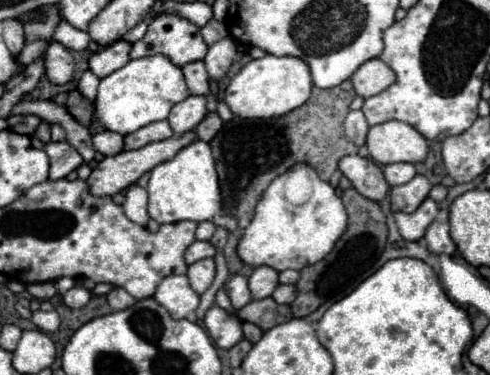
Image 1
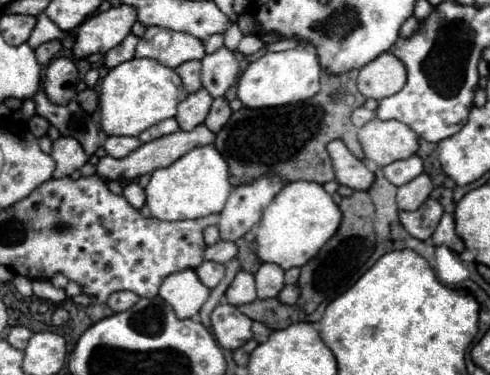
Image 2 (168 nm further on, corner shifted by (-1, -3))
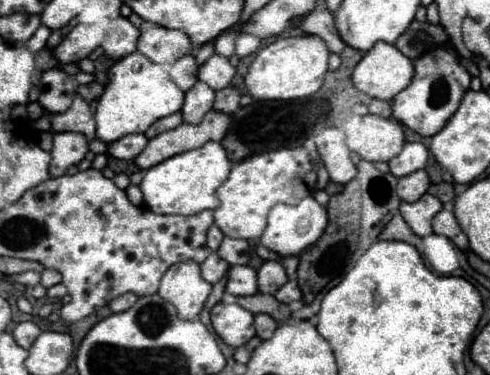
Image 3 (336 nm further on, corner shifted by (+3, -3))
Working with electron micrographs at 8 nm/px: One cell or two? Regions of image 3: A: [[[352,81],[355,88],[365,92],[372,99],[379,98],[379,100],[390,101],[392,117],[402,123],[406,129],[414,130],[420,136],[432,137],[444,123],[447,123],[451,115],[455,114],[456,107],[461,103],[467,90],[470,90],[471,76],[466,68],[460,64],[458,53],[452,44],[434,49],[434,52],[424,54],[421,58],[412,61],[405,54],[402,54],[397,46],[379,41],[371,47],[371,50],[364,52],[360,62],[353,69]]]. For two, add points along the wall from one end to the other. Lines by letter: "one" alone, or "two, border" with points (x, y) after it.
A: two, border (414, 61), (414, 74), (410, 83), (390, 101)

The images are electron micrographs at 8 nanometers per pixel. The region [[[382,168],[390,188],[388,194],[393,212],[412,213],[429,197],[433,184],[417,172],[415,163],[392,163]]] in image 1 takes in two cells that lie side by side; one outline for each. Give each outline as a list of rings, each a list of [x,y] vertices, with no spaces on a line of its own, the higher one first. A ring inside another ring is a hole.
[[[392,163],[382,168],[390,189],[392,187],[397,187],[397,185],[408,183],[408,181],[411,181],[413,177],[418,174],[415,163]]]
[[[416,174],[408,183],[397,185],[390,189],[389,199],[391,200],[391,210],[393,212],[403,211],[412,213],[418,209],[424,199],[429,197],[433,184],[422,174]]]

